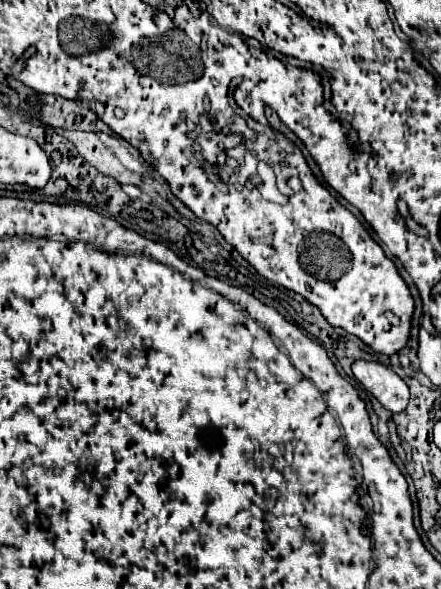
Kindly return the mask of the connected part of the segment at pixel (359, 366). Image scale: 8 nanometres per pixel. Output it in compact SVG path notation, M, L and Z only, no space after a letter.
M357 360L353 364L355 378L383 404L389 412L403 412L409 402L409 388L407 384L387 366L379 362Z

